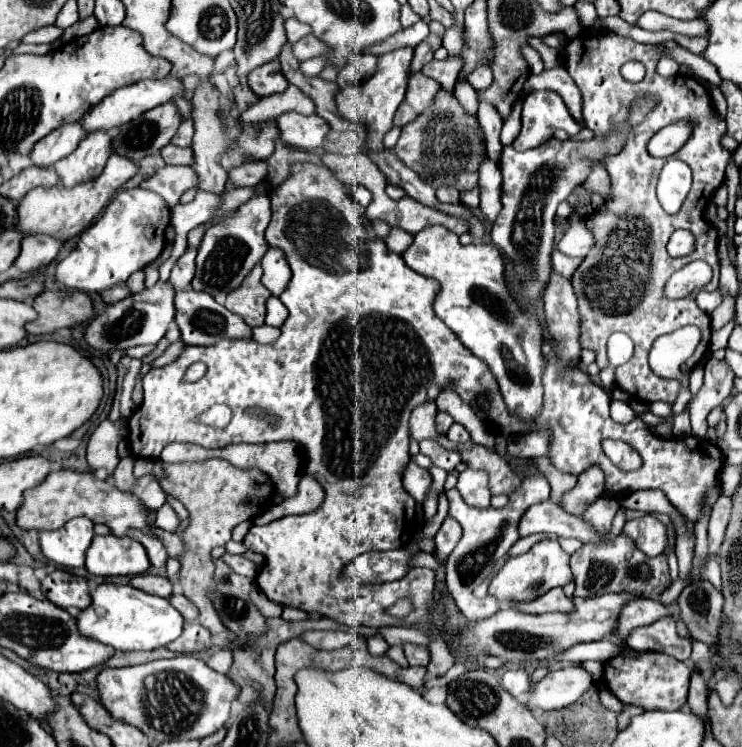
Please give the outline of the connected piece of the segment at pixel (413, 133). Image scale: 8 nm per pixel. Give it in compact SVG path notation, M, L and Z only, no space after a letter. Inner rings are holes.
M440 91L434 105L424 111L414 123L402 127L402 135L394 147L406 167L416 171L430 187L454 185L458 191L472 189L478 183L480 149L484 147L482 129L476 117L470 117L456 97Z

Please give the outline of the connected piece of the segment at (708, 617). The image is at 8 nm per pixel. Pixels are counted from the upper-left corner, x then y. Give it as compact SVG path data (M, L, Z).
M698 581L684 587L684 593L680 593L678 597L678 607L682 621L690 631L690 637L706 643L714 651L714 643L722 643L722 639L718 639L718 627L722 627L724 607L722 593L718 593L710 581Z

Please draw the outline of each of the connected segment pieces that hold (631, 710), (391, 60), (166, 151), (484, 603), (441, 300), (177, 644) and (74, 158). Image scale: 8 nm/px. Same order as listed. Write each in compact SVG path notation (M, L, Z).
M624 705L623 711L617 716L618 730L622 731L622 729L625 729L629 725L630 719L633 716L643 712L644 710L640 707L632 705Z
M398 49L398 51L392 51L392 53L380 55L378 57L378 69L370 79L362 81L358 85L340 89L338 95L336 95L338 111L344 117L348 117L356 123L366 123L368 147L372 147L372 151L380 151L384 147L382 137L392 127L392 117L394 117L396 109L400 107L400 103L404 101L413 53L414 49Z
M166 145L164 149L160 149L160 157L168 163L168 165L190 165L194 159L192 159L192 149L186 147L176 147L176 145Z
M532 461L526 463L526 473L528 475L522 477L520 487L514 493L510 493L508 503L504 507L500 507L500 509L496 509L496 507L478 509L468 505L462 499L462 495L458 493L458 489L446 491L446 497L448 497L448 503L450 503L450 511L448 513L464 529L464 535L462 535L460 543L448 555L448 561L446 561L446 587L448 587L448 593L454 597L458 609L464 613L464 617L468 621L478 621L478 619L490 617L492 613L496 613L500 609L496 599L492 599L492 597L476 599L472 595L472 589L476 585L480 585L492 573L492 567L496 565L496 561L500 557L504 557L508 553L508 549L520 539L518 537L518 521L524 515L524 511L530 505L546 501L550 497L550 485L546 483L546 477L538 471L538 467L534 467Z
M442 225L424 227L402 253L404 263L424 277L440 283L434 313L458 335L458 339L486 363L498 381L508 411L534 425L542 413L542 371L546 359L540 353L542 327L536 317L522 315L518 303L504 285L504 261L494 245L460 245L458 235Z
M186 623L184 633L176 641L168 643L166 647L174 653L188 653L188 655L202 653L212 649L212 635L200 623Z
M92 131L88 133L78 149L58 161L54 169L60 175L64 185L76 185L82 181L94 179L102 173L106 159L112 155L112 135L108 131Z

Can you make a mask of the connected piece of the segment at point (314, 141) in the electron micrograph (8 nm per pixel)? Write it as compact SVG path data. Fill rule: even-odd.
M284 113L276 117L282 141L302 149L322 153L326 145L326 135L330 133L328 123L318 115L298 115L298 113Z

